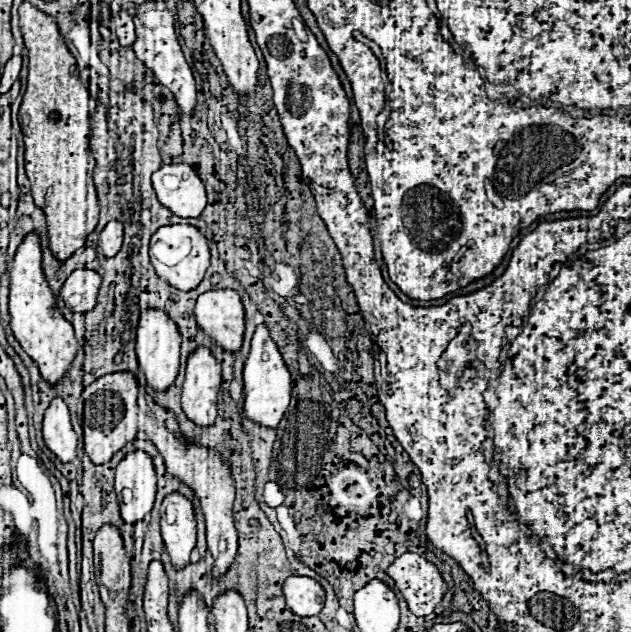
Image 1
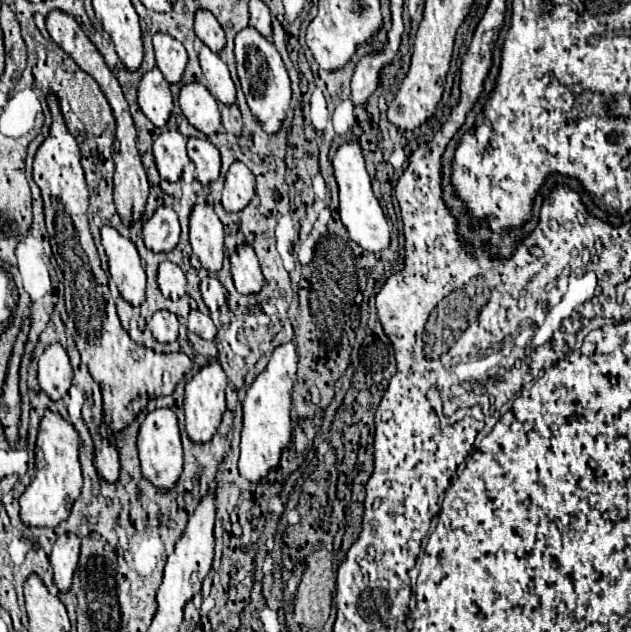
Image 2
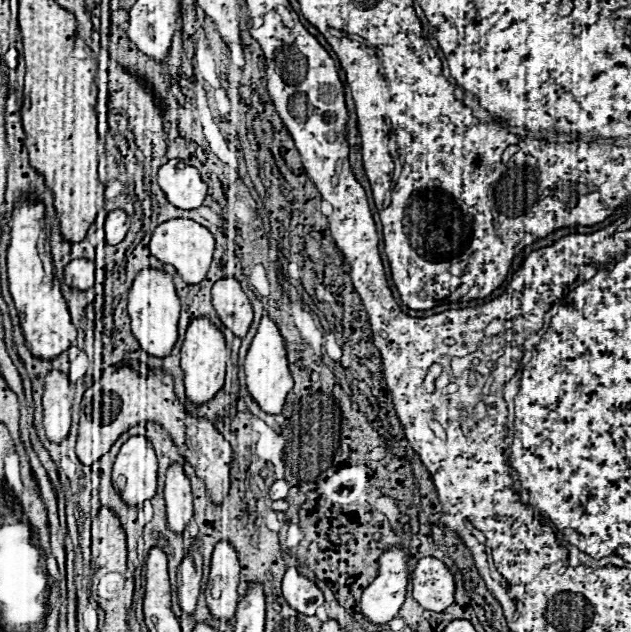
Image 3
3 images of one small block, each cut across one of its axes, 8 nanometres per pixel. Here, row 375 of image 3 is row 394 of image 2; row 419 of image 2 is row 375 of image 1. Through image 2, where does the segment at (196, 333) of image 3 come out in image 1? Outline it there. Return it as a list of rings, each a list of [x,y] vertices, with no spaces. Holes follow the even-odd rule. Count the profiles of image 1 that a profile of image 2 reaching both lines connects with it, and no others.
[[[206,346],[196,348],[186,362],[186,380],[182,386],[182,408],[186,416],[196,424],[196,426],[210,426],[216,420],[216,394],[222,384],[222,370],[218,360],[214,358],[212,350]]]

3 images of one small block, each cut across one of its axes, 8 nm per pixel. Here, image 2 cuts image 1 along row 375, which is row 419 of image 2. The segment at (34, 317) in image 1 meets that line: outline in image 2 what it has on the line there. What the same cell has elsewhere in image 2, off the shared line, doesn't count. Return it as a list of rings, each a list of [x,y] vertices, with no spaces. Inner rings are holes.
[[[46,410],[40,420],[38,440],[36,440],[36,466],[30,484],[20,496],[20,518],[28,526],[58,526],[68,518],[74,500],[80,496],[82,488],[82,472],[78,460],[78,432],[76,428],[64,420],[58,412]]]

